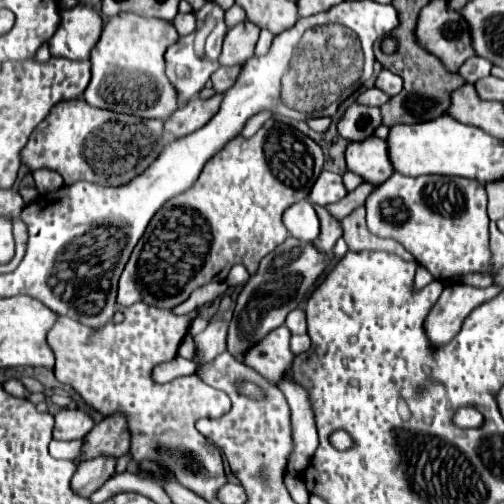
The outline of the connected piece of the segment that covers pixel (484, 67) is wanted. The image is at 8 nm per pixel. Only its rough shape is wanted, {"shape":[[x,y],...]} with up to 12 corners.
{"shape":[[470,57],[458,69],[466,83],[490,75],[492,63]]}

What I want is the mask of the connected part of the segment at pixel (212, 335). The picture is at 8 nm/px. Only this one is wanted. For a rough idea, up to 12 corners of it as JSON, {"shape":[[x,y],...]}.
{"shape":[[212,321],[196,335],[196,363],[224,353],[228,321]]}

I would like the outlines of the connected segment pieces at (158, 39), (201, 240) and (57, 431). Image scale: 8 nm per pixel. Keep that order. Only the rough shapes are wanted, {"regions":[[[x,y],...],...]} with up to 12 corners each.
{"regions":[[[110,17],[84,99],[166,121],[182,107],[164,73],[164,19]],[[268,119],[152,217],[118,303],[174,309],[286,241],[324,153]],[[80,409],[56,415],[54,439],[82,439],[94,421]]]}

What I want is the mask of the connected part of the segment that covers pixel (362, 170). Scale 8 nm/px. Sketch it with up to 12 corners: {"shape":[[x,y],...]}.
{"shape":[[386,141],[348,143],[346,167],[364,183],[380,185],[392,173]]}

